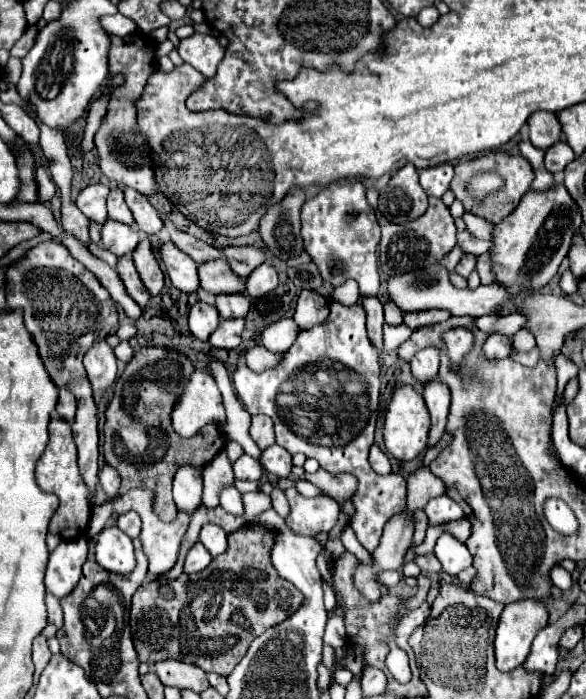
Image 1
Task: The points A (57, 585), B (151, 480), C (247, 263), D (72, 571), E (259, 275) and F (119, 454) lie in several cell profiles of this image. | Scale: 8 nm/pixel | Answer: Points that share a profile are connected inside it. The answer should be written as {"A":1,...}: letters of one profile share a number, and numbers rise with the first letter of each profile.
{"A":1,"B":2,"C":3,"D":1,"E":4,"F":2}

